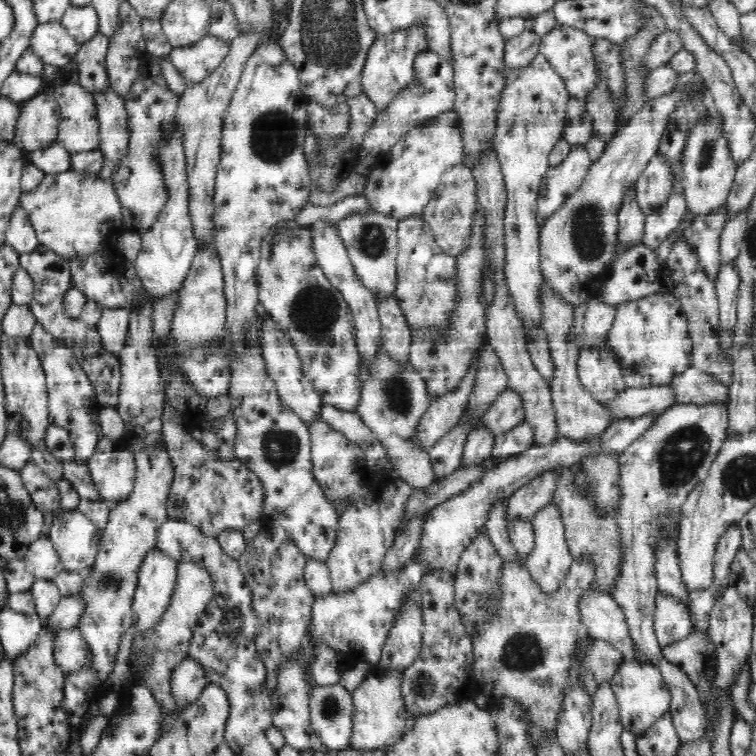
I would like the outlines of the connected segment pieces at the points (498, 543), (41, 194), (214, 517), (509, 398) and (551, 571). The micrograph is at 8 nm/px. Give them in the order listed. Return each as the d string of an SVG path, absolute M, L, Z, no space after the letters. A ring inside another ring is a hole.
M508 499L501 501L494 509L491 509L484 531L490 538L496 553L500 555L502 561L504 563L516 563L519 555L508 535L507 518Z
M70 170L60 174L45 174L40 184L32 192L22 192L18 200L18 206L30 215L30 222L34 227L39 244L53 250L64 260L72 258L90 258L96 254L108 256L106 240L118 238L122 232L127 232L126 225L122 223L122 205L116 195L112 180L104 180L99 175Z
M164 397L164 412L162 412L162 436L167 455L173 464L173 481L166 502L167 514L170 519L196 525L204 536L217 537L223 531L243 531L247 523L262 521L266 523L266 517L262 515L265 491L256 473L252 472L239 458L223 462L223 459L212 458L199 443L196 443L191 432L185 430L181 422L180 413Z
M511 387L506 388L498 398L496 398L496 402L486 410L486 414L484 414L481 418L481 426L484 429L488 429L494 437L500 436L500 434L506 434L506 432L510 432L514 426L518 426L522 420L525 418L525 410L522 399L520 395Z
M554 502L543 507L531 524L535 533L535 546L532 549L533 552L526 558L526 569L530 572L531 580L537 584L544 595L554 595L564 586L564 581L569 576L571 565L574 562L568 549L568 543L566 543L564 523L562 523L558 507L554 505Z

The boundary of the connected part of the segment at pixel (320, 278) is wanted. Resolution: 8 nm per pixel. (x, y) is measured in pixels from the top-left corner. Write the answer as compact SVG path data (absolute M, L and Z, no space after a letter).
M294 220L273 227L261 244L261 259L255 278L259 306L285 332L301 360L301 369L320 395L322 404L354 411L360 404L361 358L353 312L318 266L313 232Z

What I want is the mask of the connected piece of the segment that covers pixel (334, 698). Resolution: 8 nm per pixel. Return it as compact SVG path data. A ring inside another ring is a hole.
M340 683L311 688L311 725L318 740L329 750L348 749L353 732L352 693Z

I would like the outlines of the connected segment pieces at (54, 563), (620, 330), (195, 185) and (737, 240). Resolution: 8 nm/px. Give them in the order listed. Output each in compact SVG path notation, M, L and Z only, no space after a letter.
M42 535L39 540L36 540L28 547L27 554L23 557L23 560L30 566L35 579L54 581L65 570L54 544L45 535Z
M655 291L645 298L618 305L606 345L622 367L622 376L628 388L669 384L674 376L681 375L692 362L689 320L677 298L665 291Z
M239 32L239 36L235 37L229 46L229 54L226 54L216 70L203 82L191 85L182 95L178 96L175 122L178 124L178 131L182 133L188 183L188 210L189 217L192 219L194 235L198 239L198 250L210 248L210 244L217 246L217 228L213 221L215 211L213 192L222 152L223 120L232 96L240 83L246 62L257 50L259 44L258 35L244 35Z
M749 206L748 208L746 208L746 210L742 210L742 212L738 212L738 214L734 216L734 218L728 218L727 223L724 225L724 228L722 229L720 240L719 240L719 266L720 267L728 266L730 263L734 263L734 260L738 258L738 254L740 254L743 238L745 235L745 230L747 227L748 209L749 209Z

